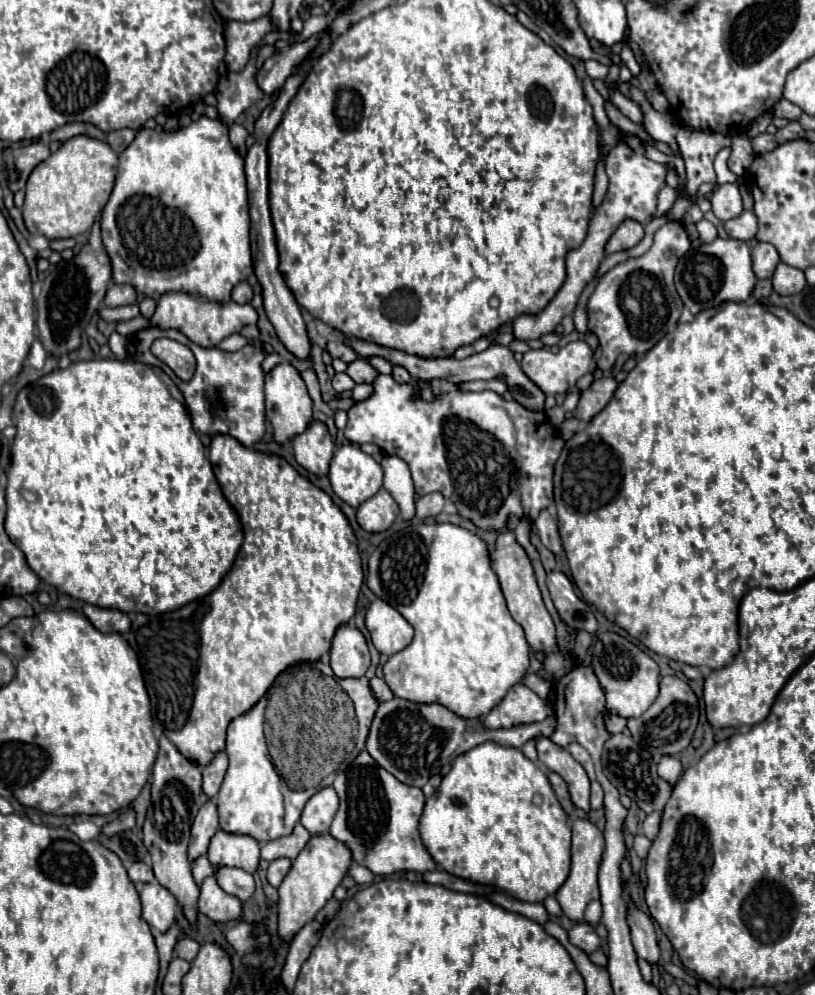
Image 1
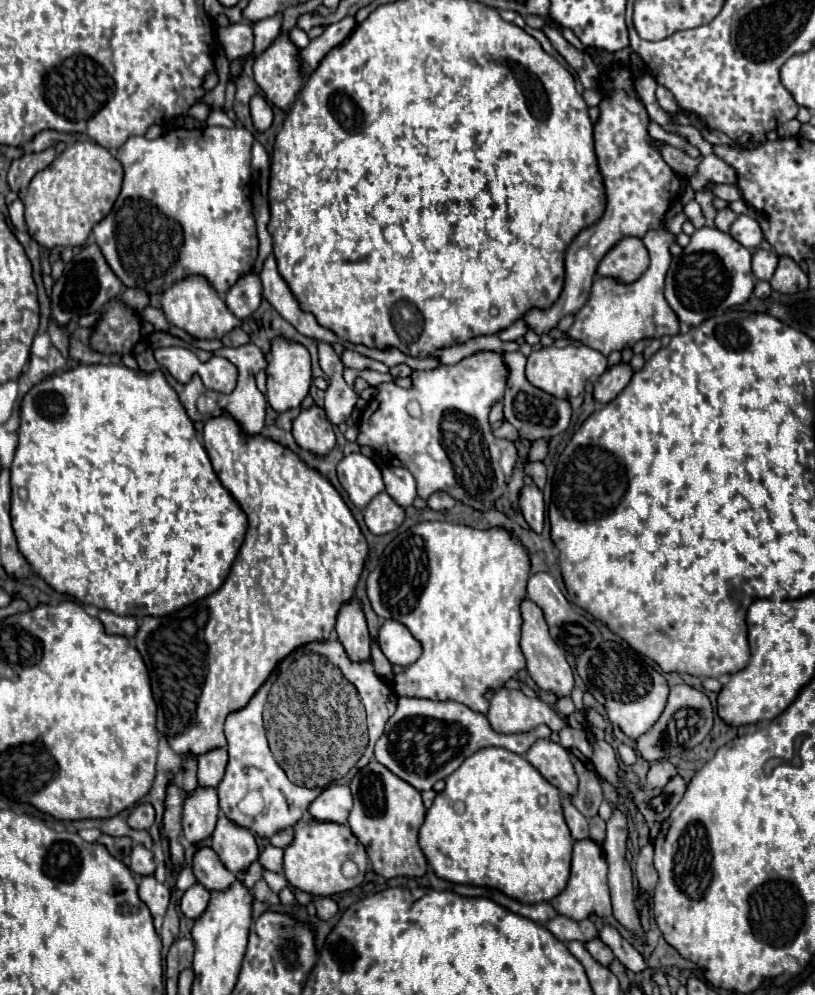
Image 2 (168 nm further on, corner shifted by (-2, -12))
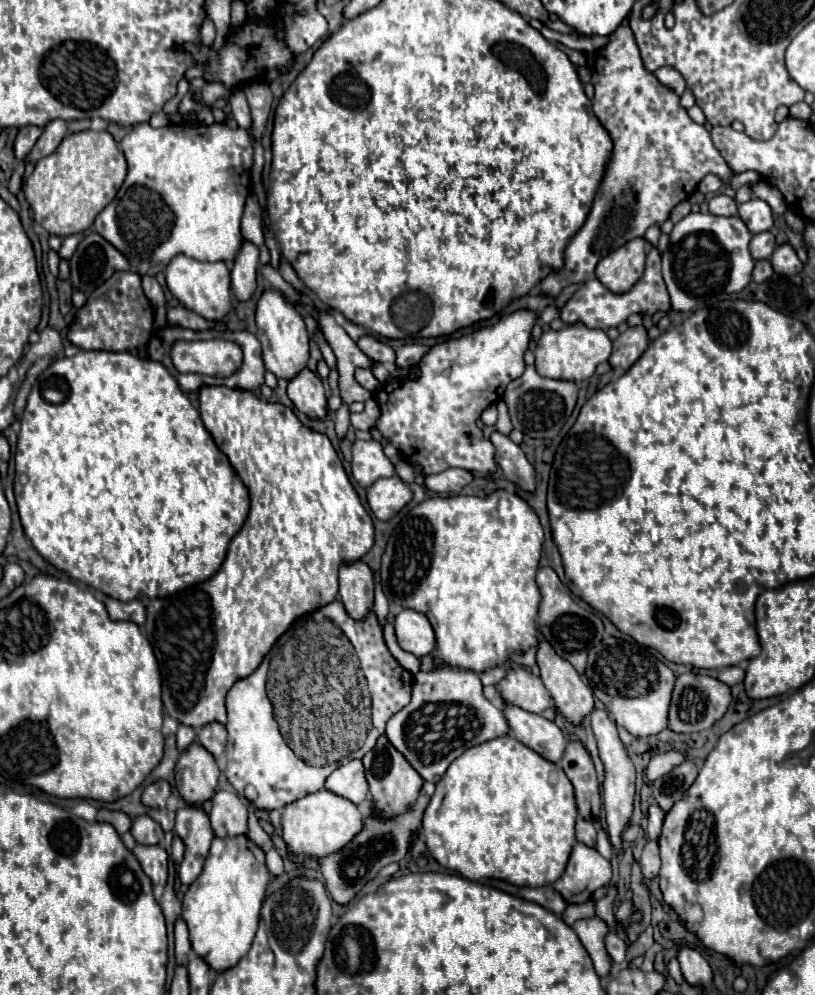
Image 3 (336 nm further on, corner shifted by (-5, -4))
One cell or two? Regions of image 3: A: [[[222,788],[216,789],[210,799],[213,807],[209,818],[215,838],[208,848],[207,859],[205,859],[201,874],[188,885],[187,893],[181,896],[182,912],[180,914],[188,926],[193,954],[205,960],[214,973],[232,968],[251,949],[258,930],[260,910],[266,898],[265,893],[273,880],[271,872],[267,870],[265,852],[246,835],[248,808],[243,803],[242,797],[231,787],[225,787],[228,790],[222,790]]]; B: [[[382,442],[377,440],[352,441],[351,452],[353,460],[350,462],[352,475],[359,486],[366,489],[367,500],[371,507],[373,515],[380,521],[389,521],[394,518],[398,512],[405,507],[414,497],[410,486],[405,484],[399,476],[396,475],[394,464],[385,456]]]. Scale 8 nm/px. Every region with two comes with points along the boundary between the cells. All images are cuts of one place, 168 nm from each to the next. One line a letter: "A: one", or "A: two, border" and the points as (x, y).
A: two, border (245, 835), (230, 836), (215, 836)
B: two, border (395, 475), (379, 477), (365, 488)

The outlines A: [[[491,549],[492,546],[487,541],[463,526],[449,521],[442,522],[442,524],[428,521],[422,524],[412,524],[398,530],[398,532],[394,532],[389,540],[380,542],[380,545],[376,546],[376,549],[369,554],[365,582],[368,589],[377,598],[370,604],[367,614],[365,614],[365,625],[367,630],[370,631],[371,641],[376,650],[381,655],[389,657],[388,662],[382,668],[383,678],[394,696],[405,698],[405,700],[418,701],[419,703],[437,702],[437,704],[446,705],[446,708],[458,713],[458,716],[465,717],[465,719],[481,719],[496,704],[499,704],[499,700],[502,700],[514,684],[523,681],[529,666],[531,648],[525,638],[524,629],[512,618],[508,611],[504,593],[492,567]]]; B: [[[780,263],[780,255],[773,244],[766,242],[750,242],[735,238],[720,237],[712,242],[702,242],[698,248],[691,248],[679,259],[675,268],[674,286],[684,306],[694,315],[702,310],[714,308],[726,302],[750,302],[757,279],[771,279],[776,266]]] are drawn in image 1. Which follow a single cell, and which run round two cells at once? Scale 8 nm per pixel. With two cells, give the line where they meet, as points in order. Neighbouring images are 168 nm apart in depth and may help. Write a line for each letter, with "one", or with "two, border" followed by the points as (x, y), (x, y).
A: two, border (377, 597), (389, 603), (411, 625), (414, 631), (411, 641), (406, 647), (389, 657)
B: two, border (751, 246), (751, 266), (757, 278)

